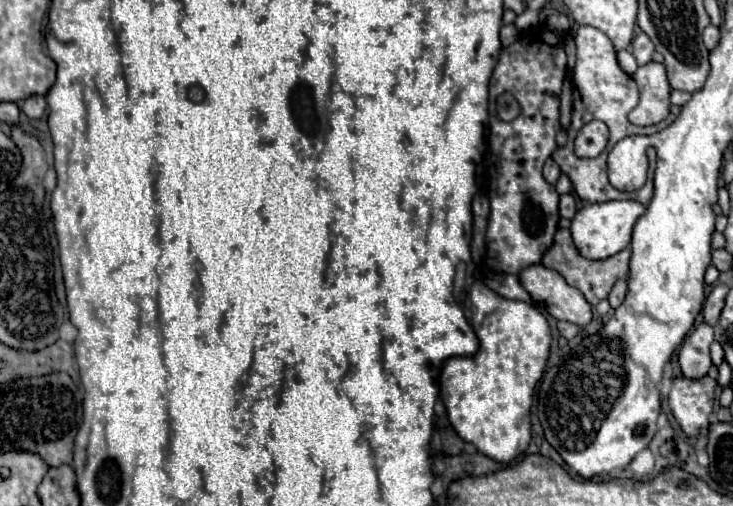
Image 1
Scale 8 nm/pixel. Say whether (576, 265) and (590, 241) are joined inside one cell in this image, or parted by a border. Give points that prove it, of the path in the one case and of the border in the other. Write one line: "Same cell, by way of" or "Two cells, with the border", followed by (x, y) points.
Two cells, with the border (569, 229), (574, 242), (573, 248), (579, 251), (583, 258), (588, 258), (589, 260), (606, 260), (618, 254), (621, 250), (626, 250), (630, 247)

